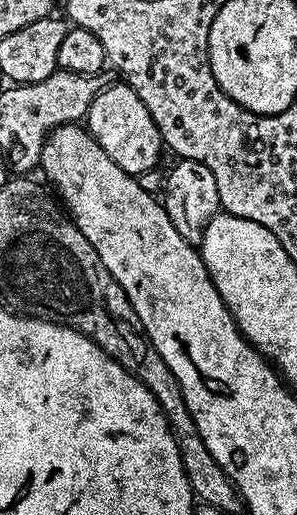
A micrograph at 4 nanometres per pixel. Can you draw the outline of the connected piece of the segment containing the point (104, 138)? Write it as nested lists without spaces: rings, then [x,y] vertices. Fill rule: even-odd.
[[[119,84],[119,86],[107,85],[99,90],[98,95],[92,100],[90,110],[84,119],[85,129],[124,168],[124,172],[135,176],[143,176],[158,162],[158,157],[164,154],[164,143],[144,100],[136,96],[131,86]]]

